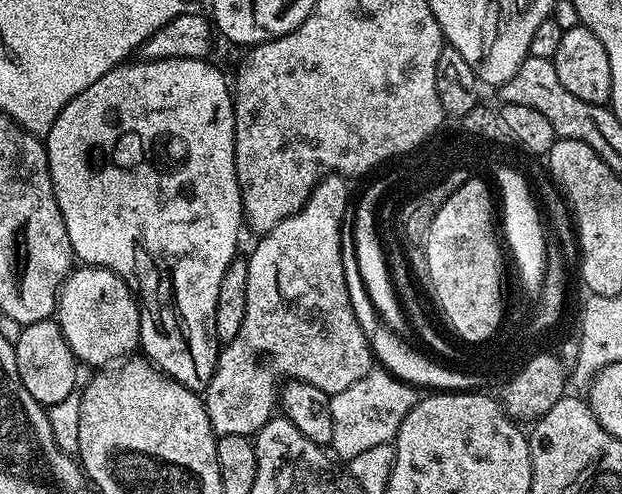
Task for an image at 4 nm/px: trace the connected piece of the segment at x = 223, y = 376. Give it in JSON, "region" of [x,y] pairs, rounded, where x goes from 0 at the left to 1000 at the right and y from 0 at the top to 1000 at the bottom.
{"region":[[[542,350],[527,352],[498,389],[489,419],[479,429],[473,429],[460,445],[449,449],[434,472],[416,476],[410,484],[412,500],[407,502],[405,516],[397,516],[395,522],[399,534],[399,549],[395,551],[395,640],[389,640],[389,664],[383,664],[383,680],[376,680],[376,688],[359,694],[357,706],[347,719],[347,749],[341,757],[341,767],[334,771],[334,779],[325,791],[331,842],[338,842],[342,879],[349,883],[355,879],[363,883],[410,881],[412,872],[418,870],[432,846],[439,844],[441,824],[447,814],[444,771],[449,769],[450,757],[465,757],[461,761],[465,767],[490,773],[505,785],[518,785],[518,794],[535,802],[556,785],[563,785],[566,777],[576,775],[601,747],[596,696],[590,692],[590,684],[584,676],[582,664],[577,662],[576,648],[571,646],[569,630],[563,619],[563,597],[558,591],[556,561],[551,549],[547,464],[550,462],[551,441],[563,423],[559,379],[563,379],[561,370],[548,354]]]}

